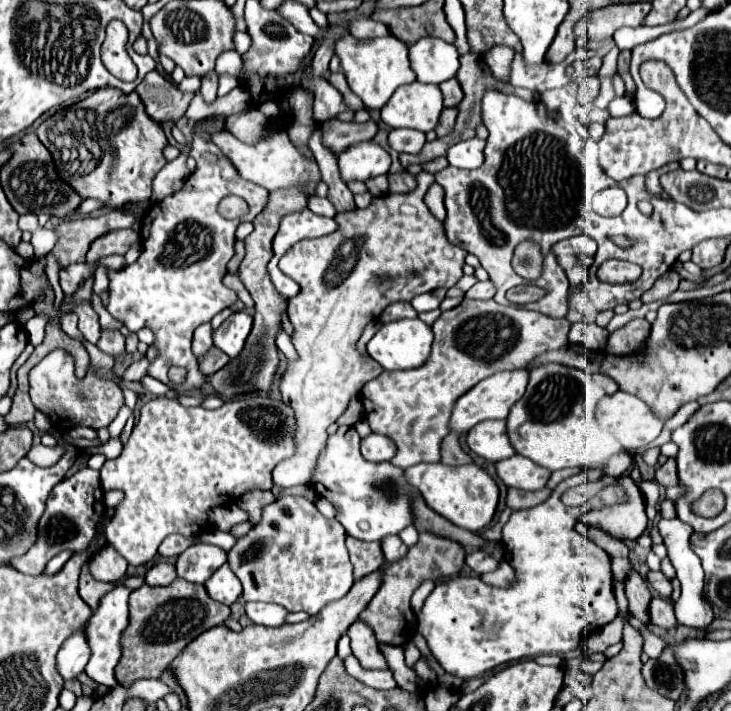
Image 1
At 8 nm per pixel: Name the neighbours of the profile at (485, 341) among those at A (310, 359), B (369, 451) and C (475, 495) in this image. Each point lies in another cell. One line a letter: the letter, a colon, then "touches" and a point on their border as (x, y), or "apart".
A: touches (368, 381)
B: touches (388, 438)
C: touches (421, 462)

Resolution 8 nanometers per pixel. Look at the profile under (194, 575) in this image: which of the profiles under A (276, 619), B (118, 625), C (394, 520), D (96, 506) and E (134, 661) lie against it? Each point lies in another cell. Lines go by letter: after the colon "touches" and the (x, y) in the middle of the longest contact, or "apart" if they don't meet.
A: apart
B: apart
C: apart
D: apart
E: touches (189, 580)

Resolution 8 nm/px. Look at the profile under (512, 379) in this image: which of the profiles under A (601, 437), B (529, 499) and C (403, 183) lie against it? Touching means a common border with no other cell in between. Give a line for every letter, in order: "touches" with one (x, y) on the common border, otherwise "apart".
A: touches (520, 397)
B: apart
C: apart

